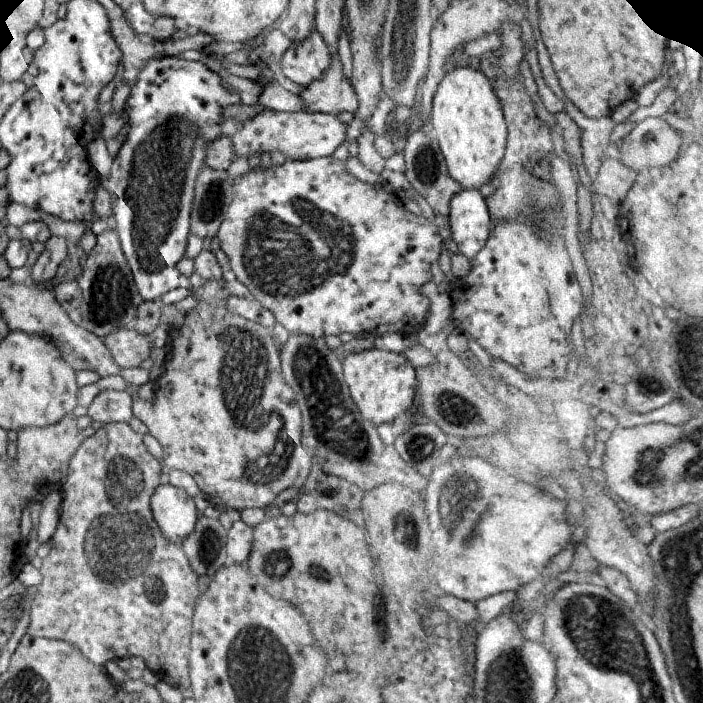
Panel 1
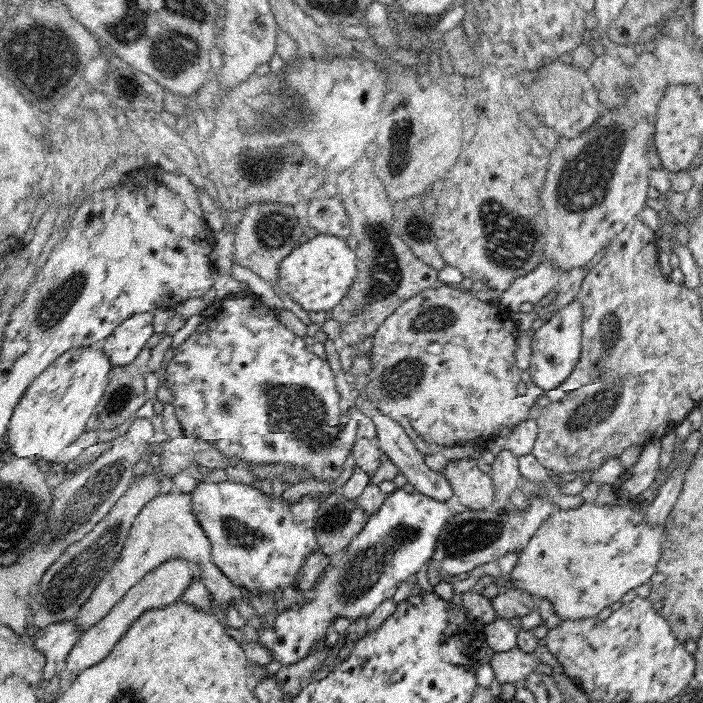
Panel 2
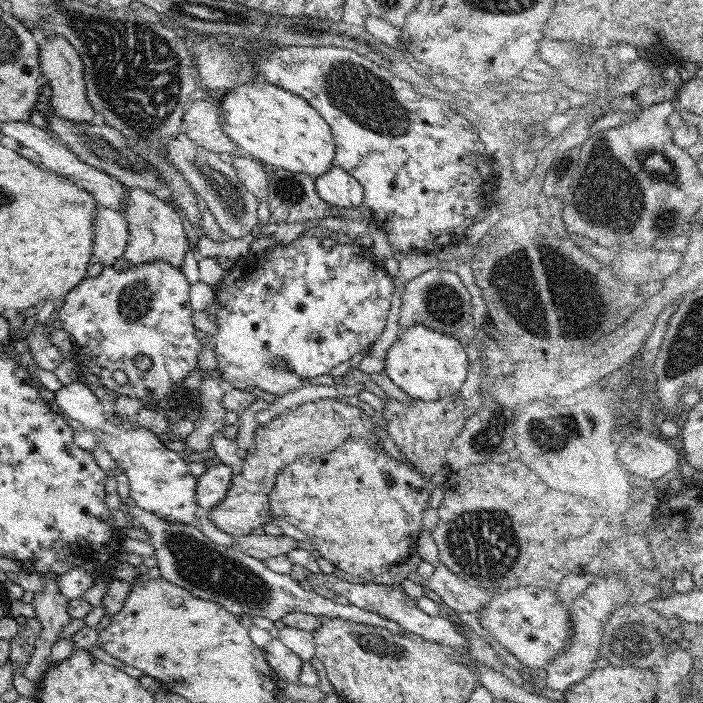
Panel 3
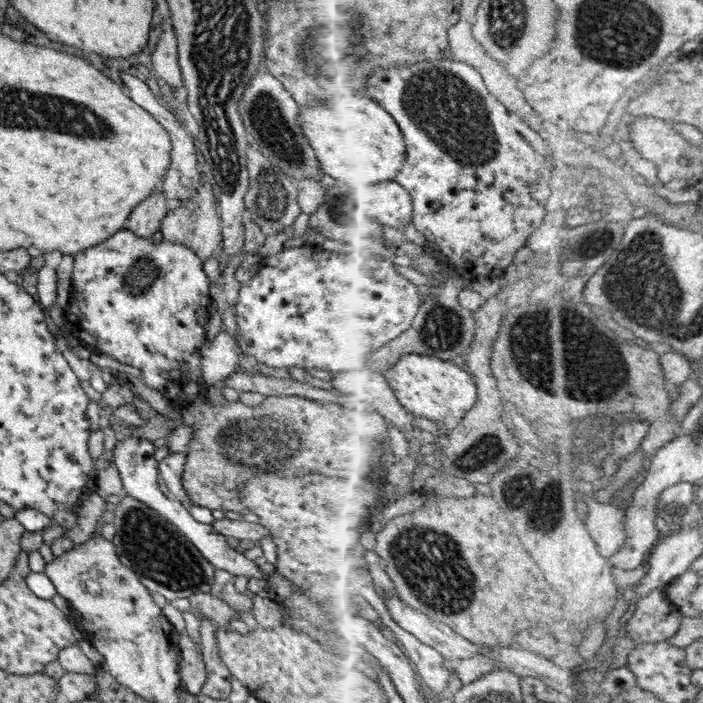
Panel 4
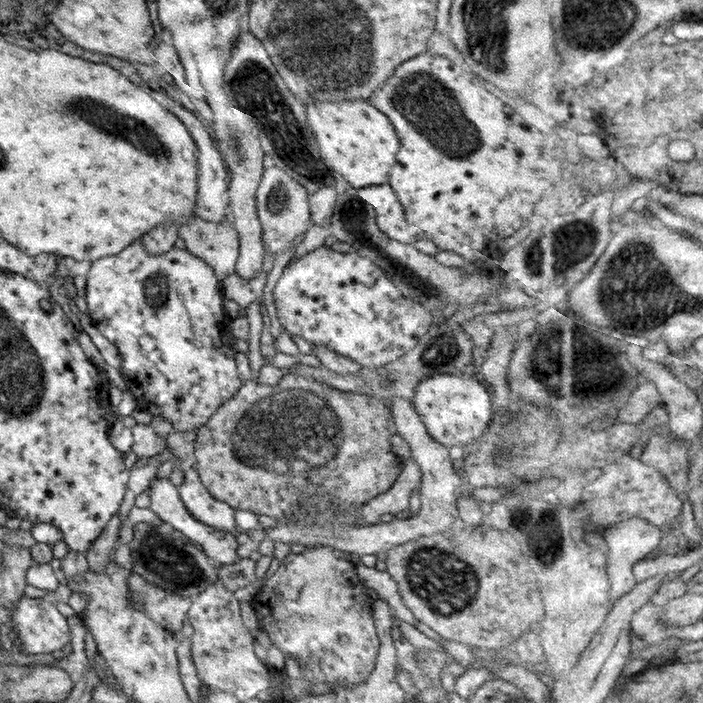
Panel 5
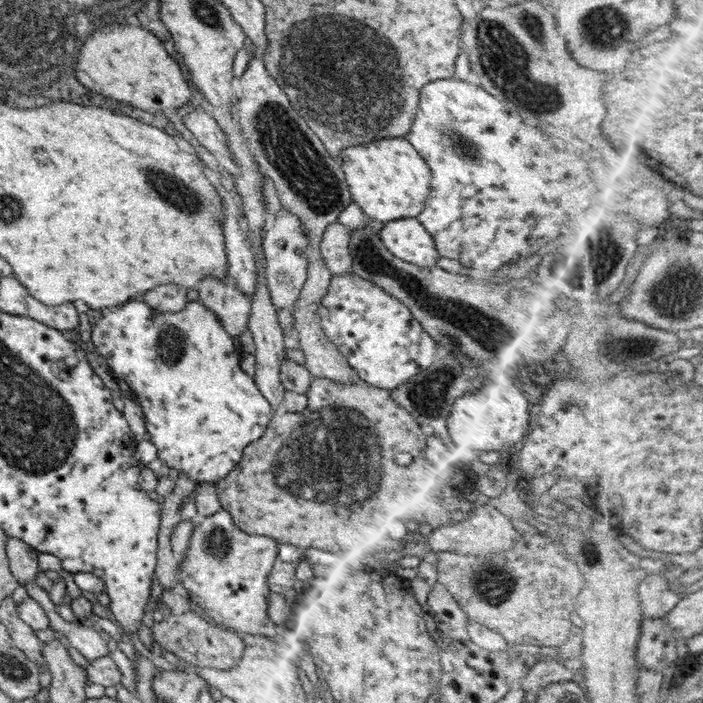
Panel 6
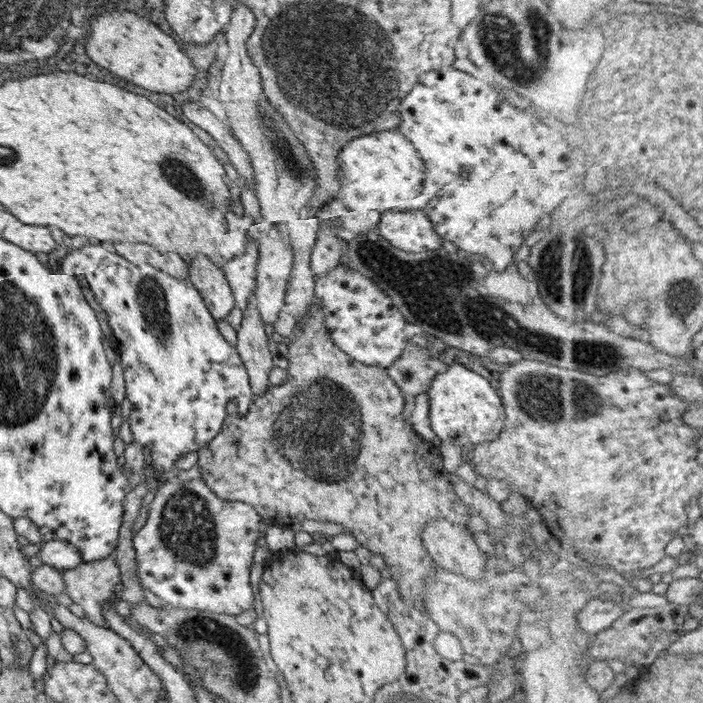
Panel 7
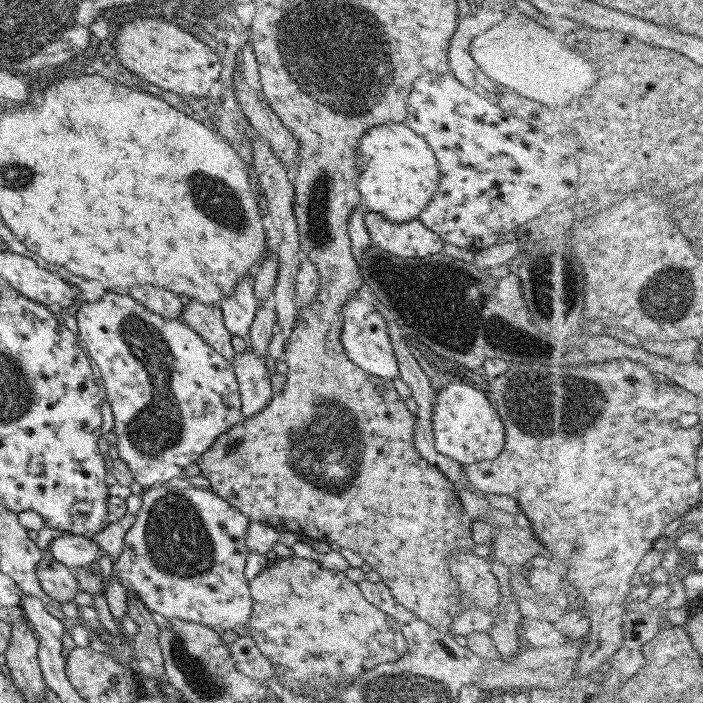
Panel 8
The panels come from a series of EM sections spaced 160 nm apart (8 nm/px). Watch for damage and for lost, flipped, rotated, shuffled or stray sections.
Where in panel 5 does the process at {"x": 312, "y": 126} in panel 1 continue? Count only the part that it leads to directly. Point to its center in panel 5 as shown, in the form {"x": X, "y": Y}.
{"x": 165, "y": 314}

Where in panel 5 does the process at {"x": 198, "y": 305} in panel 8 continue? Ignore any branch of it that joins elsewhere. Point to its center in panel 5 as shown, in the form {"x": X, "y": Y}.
{"x": 215, "y": 244}

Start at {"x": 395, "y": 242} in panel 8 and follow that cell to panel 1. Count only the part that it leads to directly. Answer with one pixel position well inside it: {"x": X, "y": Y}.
{"x": 470, "y": 225}

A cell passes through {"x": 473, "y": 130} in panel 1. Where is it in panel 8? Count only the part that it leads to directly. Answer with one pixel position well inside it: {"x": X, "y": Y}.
{"x": 397, "y": 174}

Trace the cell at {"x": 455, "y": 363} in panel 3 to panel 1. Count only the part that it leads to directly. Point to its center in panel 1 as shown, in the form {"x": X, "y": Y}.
{"x": 382, "y": 383}

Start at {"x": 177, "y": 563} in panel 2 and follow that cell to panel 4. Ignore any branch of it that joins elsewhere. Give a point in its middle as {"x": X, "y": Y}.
{"x": 145, "y": 220}

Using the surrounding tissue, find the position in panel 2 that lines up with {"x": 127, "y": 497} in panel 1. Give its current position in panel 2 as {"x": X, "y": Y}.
{"x": 590, "y": 399}

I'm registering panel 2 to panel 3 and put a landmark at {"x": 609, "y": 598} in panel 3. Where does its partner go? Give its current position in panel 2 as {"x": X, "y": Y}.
{"x": 581, "y": 114}

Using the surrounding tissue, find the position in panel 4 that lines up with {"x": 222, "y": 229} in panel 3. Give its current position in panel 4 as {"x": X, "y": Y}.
{"x": 254, "y": 210}

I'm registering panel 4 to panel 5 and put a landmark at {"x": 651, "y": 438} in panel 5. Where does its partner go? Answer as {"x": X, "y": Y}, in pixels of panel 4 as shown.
{"x": 652, "y": 430}

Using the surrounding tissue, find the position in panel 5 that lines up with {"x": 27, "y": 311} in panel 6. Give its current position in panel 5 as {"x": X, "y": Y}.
{"x": 13, "y": 267}

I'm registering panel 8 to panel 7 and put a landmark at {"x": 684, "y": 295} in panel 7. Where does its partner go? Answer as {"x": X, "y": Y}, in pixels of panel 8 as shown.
{"x": 674, "y": 292}

